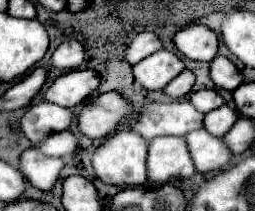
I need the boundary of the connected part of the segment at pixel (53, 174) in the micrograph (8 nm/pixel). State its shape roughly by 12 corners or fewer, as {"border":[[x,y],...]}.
{"border":[[39,148],[21,154],[21,174],[39,190],[51,190],[63,158]]}

